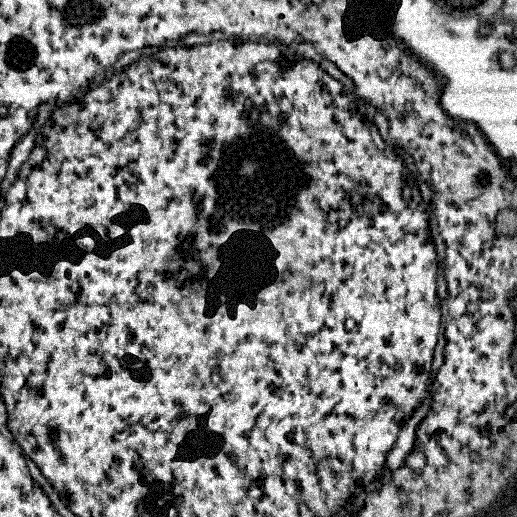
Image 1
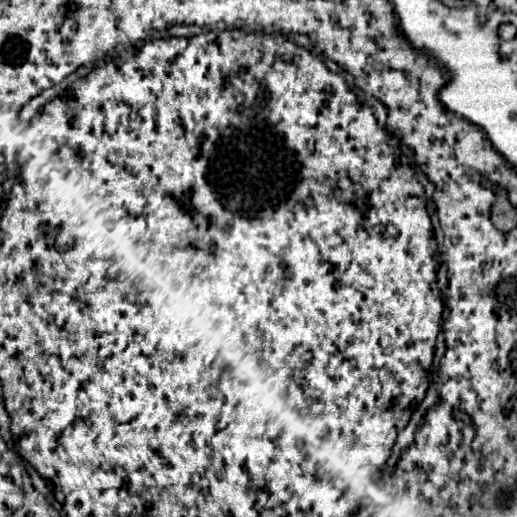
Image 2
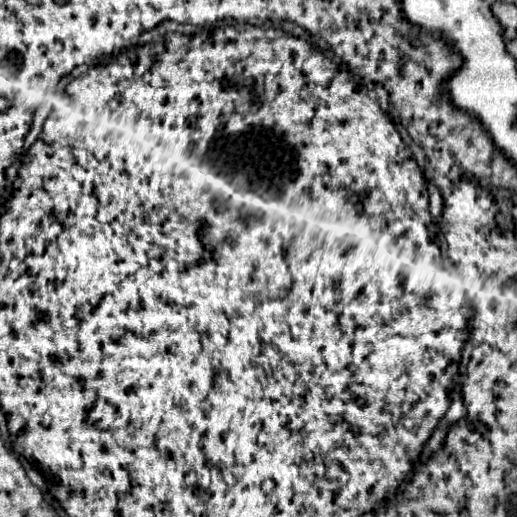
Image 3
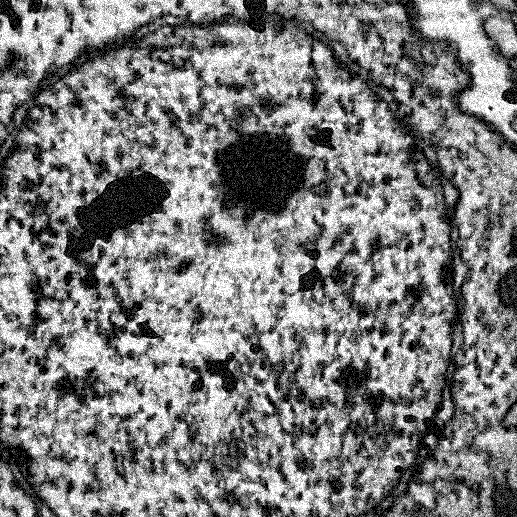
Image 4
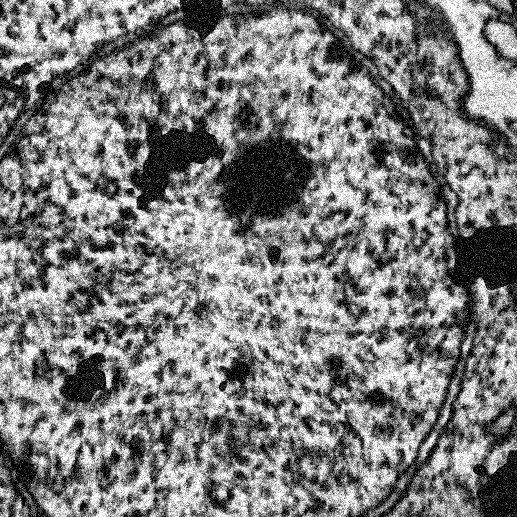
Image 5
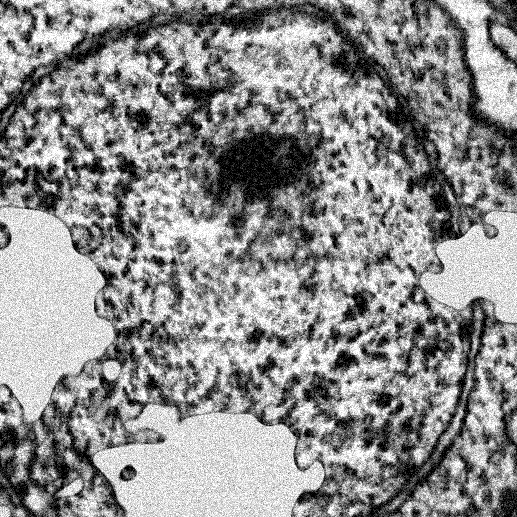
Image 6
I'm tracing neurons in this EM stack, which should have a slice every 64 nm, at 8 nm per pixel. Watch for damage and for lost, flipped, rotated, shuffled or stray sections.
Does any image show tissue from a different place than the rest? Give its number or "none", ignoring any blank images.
none

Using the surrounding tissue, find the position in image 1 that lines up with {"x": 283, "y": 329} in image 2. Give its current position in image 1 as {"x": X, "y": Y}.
{"x": 289, "y": 334}

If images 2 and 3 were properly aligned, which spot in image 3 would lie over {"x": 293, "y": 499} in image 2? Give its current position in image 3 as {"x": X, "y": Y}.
{"x": 291, "y": 500}

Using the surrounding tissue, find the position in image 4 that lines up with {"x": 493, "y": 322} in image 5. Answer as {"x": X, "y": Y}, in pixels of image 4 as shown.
{"x": 486, "y": 324}

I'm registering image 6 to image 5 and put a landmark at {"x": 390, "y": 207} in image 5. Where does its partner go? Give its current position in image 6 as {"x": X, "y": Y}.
{"x": 392, "y": 206}

